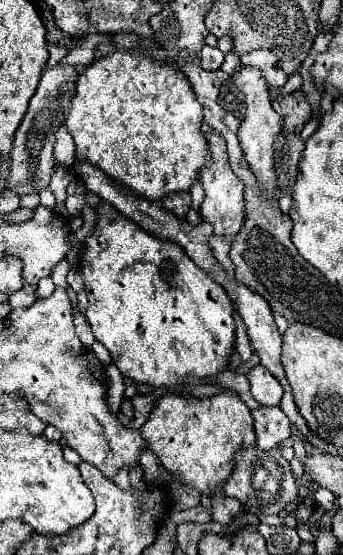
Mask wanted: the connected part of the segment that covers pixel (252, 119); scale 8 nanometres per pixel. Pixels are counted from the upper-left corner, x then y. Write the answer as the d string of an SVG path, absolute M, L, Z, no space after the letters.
M240 66L234 74L232 74L234 86L244 94L244 102L246 102L246 114L244 120L236 132L238 142L244 150L244 156L260 184L260 188L264 192L274 192L276 190L276 176L274 176L274 140L278 136L278 132L282 132L282 118L280 114L276 114L272 110L272 98L270 98L270 86L266 82L266 78L262 76L262 72L258 68L252 66Z

